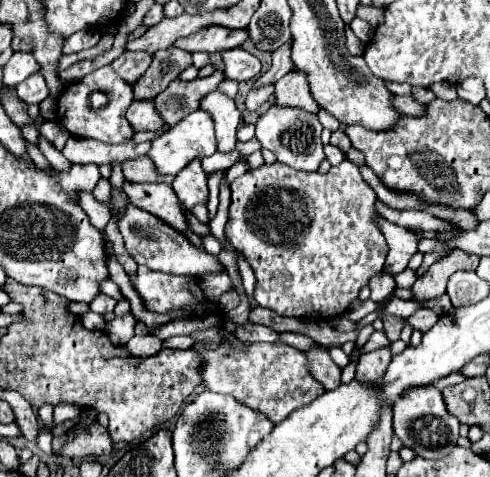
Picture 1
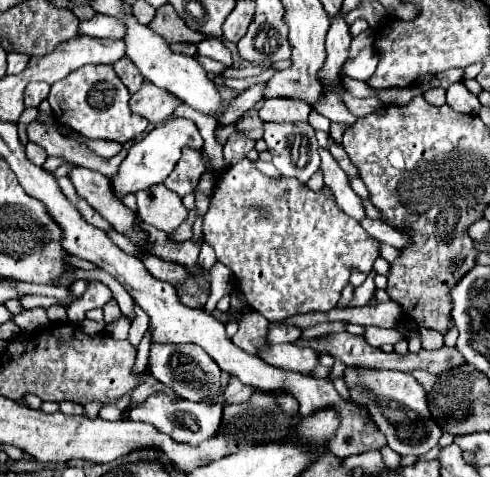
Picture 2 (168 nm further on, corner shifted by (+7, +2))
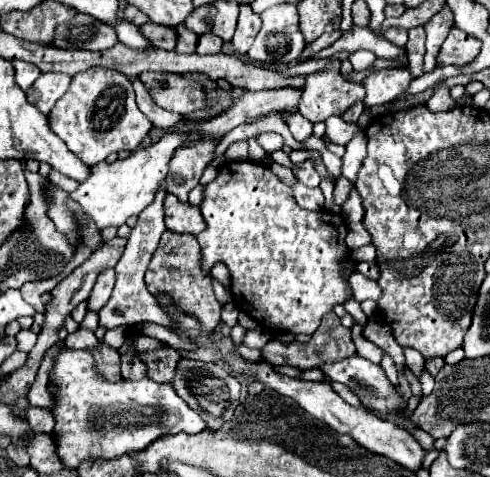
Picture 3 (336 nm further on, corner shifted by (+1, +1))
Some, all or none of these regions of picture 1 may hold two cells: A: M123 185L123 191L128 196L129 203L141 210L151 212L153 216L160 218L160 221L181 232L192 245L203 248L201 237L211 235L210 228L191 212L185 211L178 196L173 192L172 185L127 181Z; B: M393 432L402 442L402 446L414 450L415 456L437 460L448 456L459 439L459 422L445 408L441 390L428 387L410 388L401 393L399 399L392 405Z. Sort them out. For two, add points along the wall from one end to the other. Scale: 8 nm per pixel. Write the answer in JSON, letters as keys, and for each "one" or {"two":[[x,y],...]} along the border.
{"A":{"two":[[186,211],[185,217],[188,226],[201,236]]},"B":"one"}

